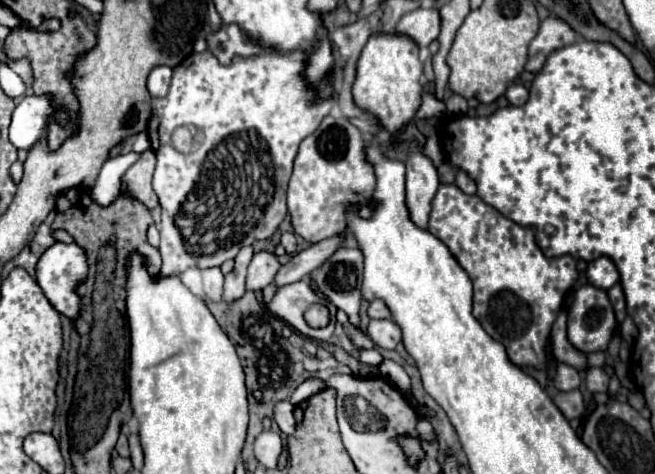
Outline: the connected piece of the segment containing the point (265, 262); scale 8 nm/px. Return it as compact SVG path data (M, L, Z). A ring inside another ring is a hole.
M267 251L255 253L249 265L249 271L247 271L247 291L261 291L269 283L273 283L279 267L281 263L277 261L275 255Z

